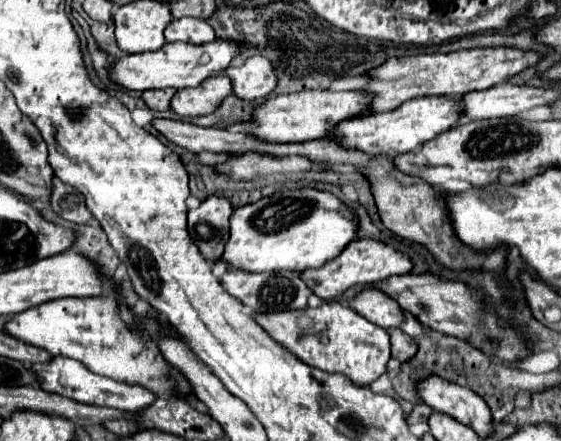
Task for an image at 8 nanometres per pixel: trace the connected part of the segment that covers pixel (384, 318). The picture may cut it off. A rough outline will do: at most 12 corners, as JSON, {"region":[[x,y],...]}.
{"region":[[362,289],[350,307],[382,329],[396,327],[414,339],[424,327],[394,299]]}

